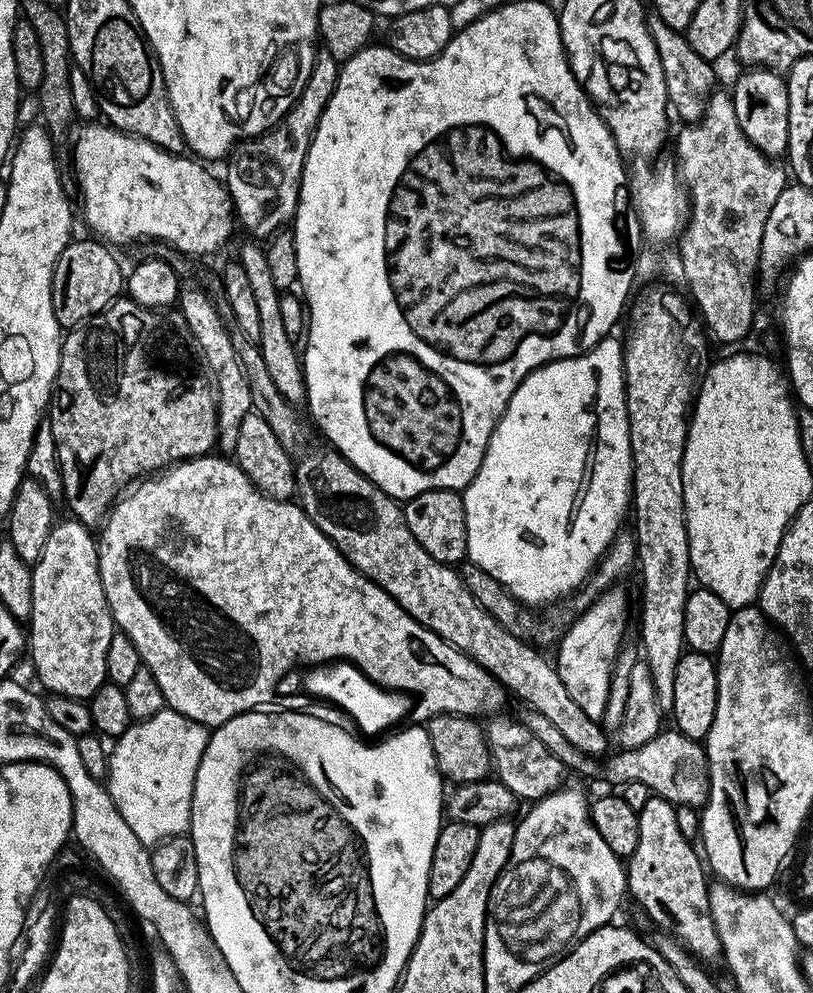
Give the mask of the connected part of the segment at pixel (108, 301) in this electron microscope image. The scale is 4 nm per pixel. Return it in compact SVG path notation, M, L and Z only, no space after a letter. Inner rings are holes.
M76 238L69 242L66 250L62 250L54 270L54 318L58 318L60 327L64 330L79 328L93 316L100 315L104 309L111 308L126 284L126 272L125 269L120 269L120 264L112 253L115 251L99 239L87 239Z

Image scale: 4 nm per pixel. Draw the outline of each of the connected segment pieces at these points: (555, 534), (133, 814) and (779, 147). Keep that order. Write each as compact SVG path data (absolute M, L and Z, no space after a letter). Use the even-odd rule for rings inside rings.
M609 334L600 340L588 352L581 356L567 356L565 360L552 360L540 368L535 368L514 390L502 418L496 422L496 428L488 443L482 466L478 474L463 489L464 509L466 510L466 546L467 559L479 564L487 572L492 568L524 568L522 578L528 582L539 580L562 580L565 582L583 582L592 575L592 569L600 562L604 551L612 545L616 533L621 531L624 511L629 511L632 490L632 435L628 425L628 396L624 392L624 349L621 341Z
M165 706L158 714L133 723L123 734L115 737L113 744L116 745L113 746L112 757L108 760L106 787L114 806L118 806L118 814L126 818L126 825L134 830L134 834L145 846L155 846L165 840L183 837L189 831L192 823L194 782L209 735L208 728Z
M768 66L749 67L747 71L741 74L736 89L731 89L730 92L732 105L738 114L738 126L742 126L746 138L750 138L750 142L759 152L763 152L769 158L783 157L788 151L788 85L785 77Z

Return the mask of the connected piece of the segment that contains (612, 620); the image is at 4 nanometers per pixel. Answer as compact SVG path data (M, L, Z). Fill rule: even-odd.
M609 590L597 599L591 608L582 612L572 628L565 631L559 641L561 669L572 668L572 672L560 672L562 682L578 702L578 706L592 720L600 722L604 719L608 691L612 681L612 666L616 663L616 653L622 647L620 631L624 628L624 619L627 618L628 600L620 590Z

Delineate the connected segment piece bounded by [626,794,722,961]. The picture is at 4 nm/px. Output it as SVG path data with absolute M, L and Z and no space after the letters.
M652 794L649 795L646 806L642 806L639 814L638 850L634 850L634 854L626 860L628 892L631 899L633 896L646 915L658 925L670 930L675 935L673 937L678 939L691 955L701 961L719 959L722 948L709 908L708 874L699 851L692 848L682 832L677 807L664 798Z

